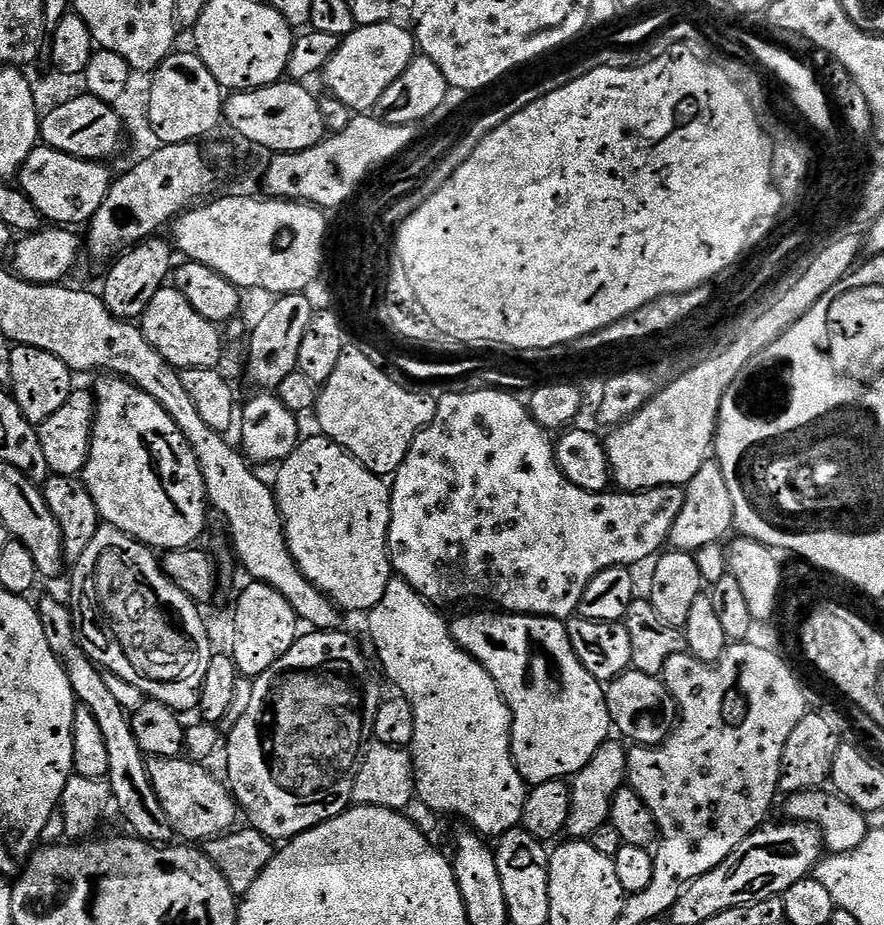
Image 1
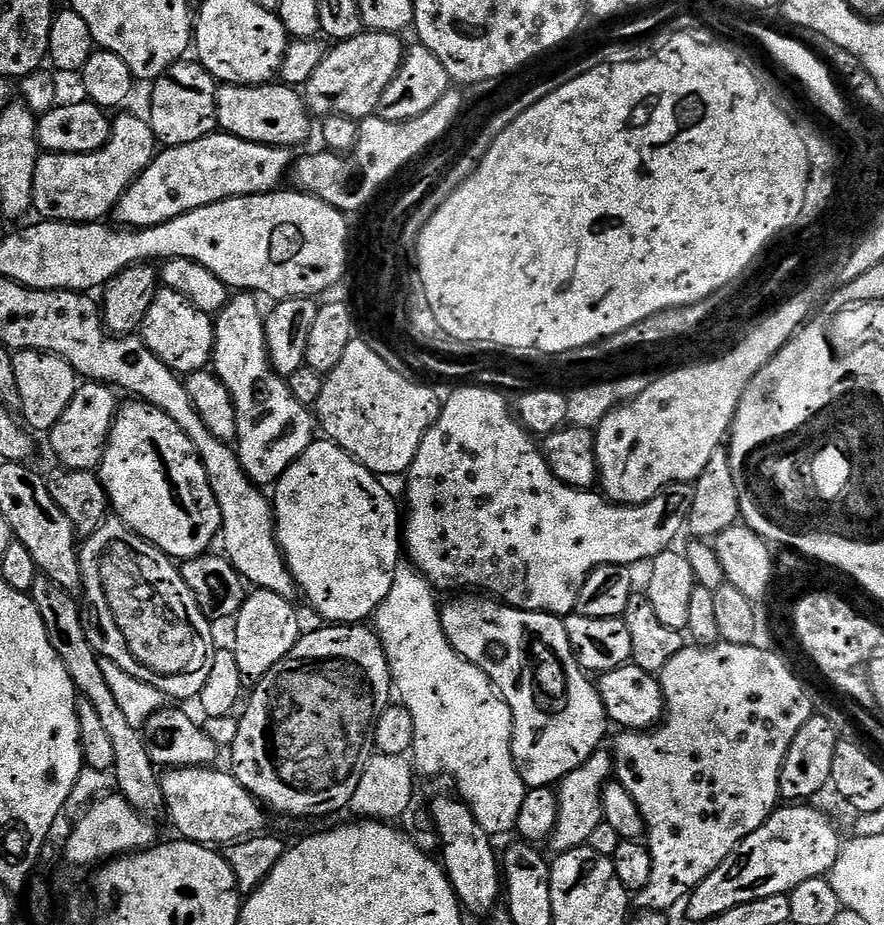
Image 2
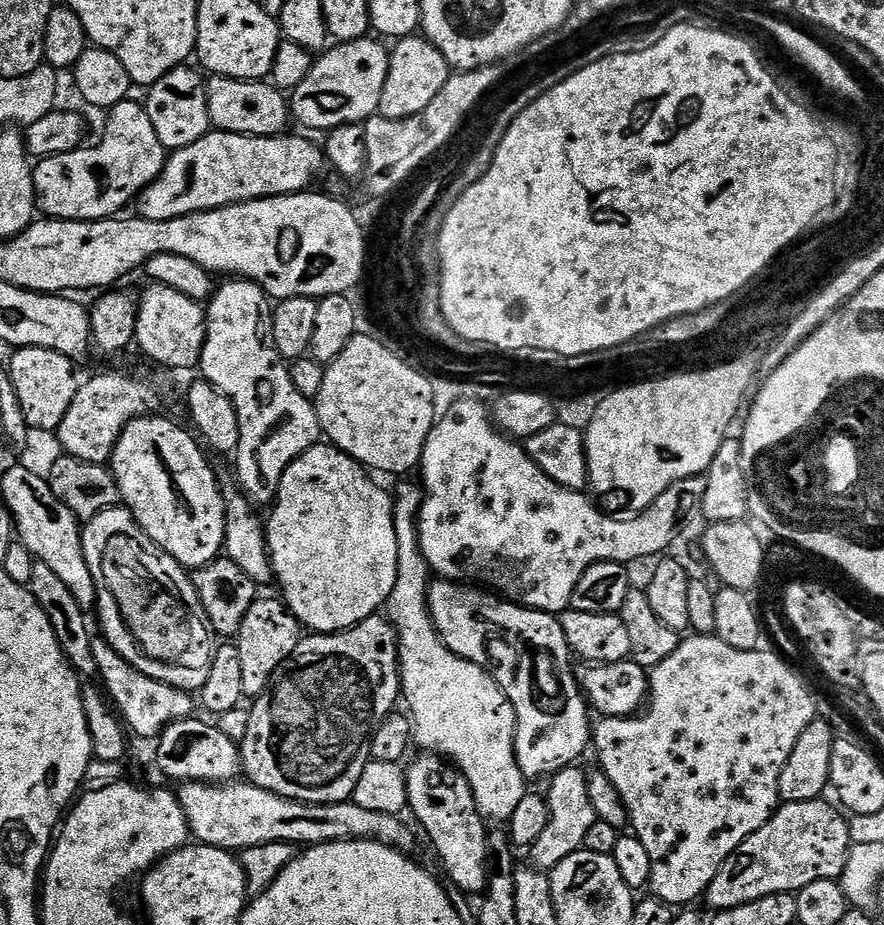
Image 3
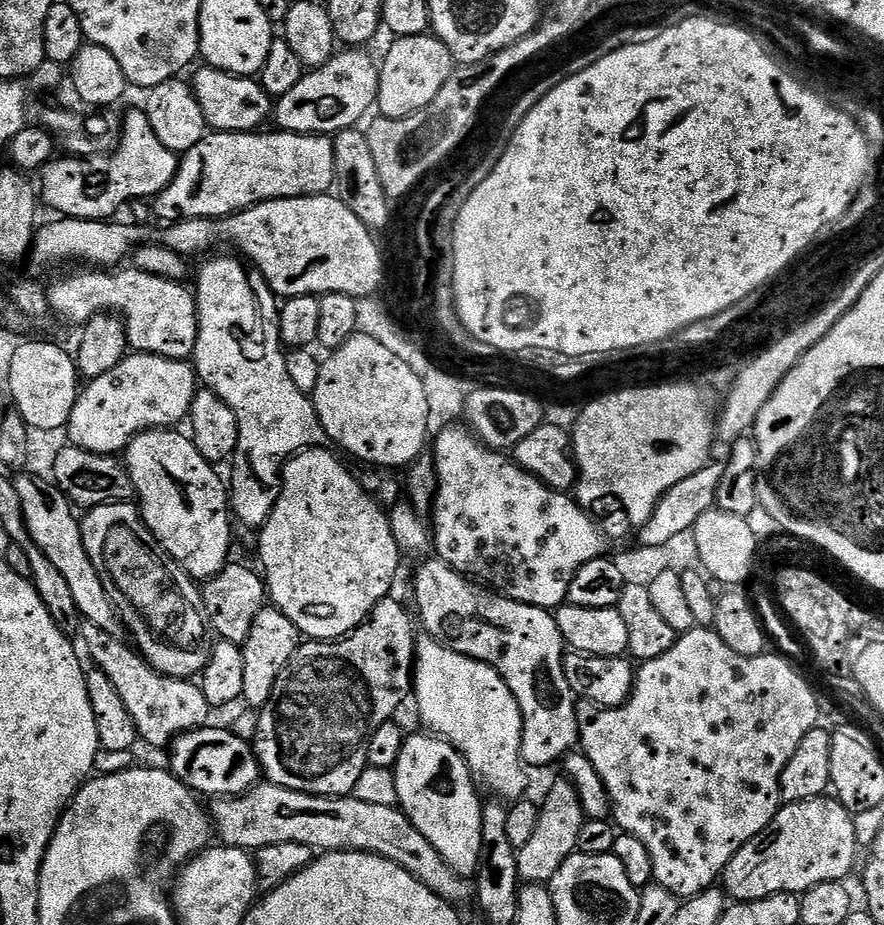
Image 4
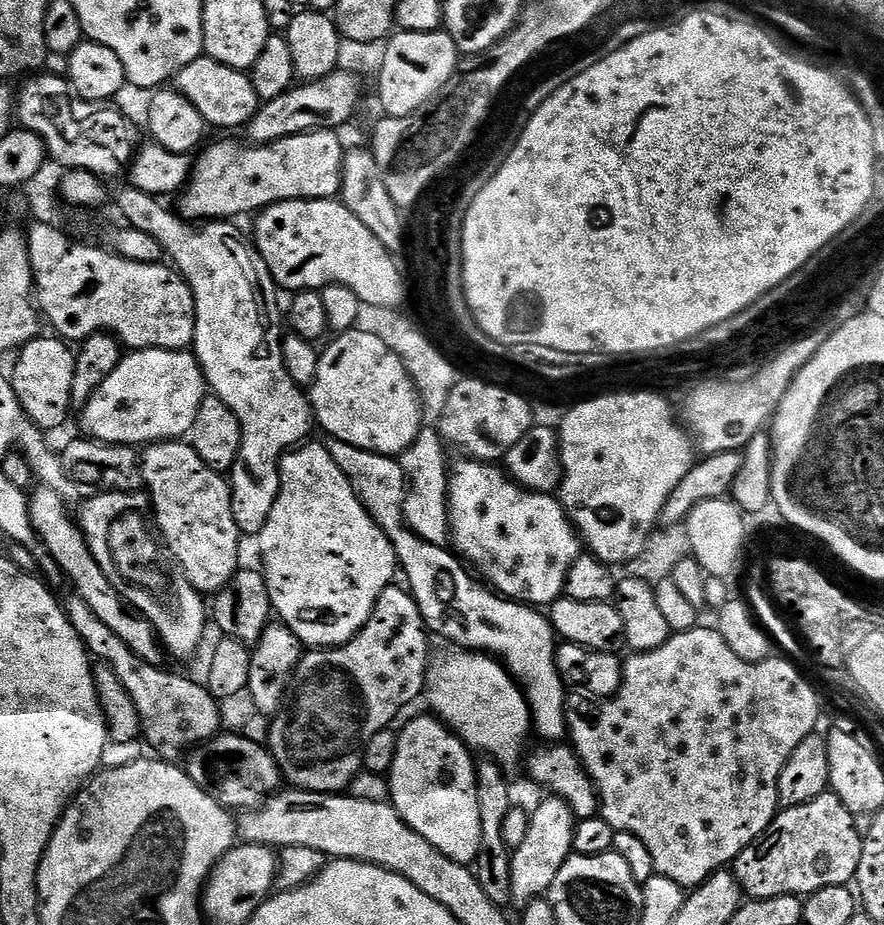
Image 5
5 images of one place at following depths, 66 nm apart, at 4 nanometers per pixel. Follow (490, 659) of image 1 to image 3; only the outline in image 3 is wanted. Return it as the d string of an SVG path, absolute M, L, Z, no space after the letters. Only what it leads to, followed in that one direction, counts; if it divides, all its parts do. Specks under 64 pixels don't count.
M436 578L429 583L428 586L428 609L432 612L432 621L438 630L438 634L442 638L442 642L450 650L454 650L454 654L458 654L463 660L474 662L474 666L482 666L482 670L486 670L494 678L494 682L498 682L498 686L506 694L506 698L510 702L510 706L514 706L514 714L516 715L516 757L518 758L518 766L522 770L525 778L532 776L544 776L543 778L551 778L555 772L561 772L564 768L573 767L577 763L576 760L584 751L589 751L592 744L593 721L588 721L588 712L590 713L590 705L581 689L580 681L577 673L572 673L572 663L574 657L568 651L568 643L566 642L566 634L562 634L562 626L559 619L551 612L539 612L536 608L524 608L520 604L513 604L511 600L505 600L488 590L481 590L476 586L465 586L463 583L455 580L446 580Z

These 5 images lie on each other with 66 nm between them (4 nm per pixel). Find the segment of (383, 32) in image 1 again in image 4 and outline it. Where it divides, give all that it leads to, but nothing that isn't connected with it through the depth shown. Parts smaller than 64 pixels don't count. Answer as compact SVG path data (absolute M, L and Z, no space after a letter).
M340 50L336 55L332 56L321 68L313 68L305 71L302 82L298 82L298 86L294 86L294 90L290 90L287 94L282 94L278 97L274 104L274 124L281 132L299 132L301 134L335 134L346 130L347 128L357 127L361 122L360 119L367 114L368 111L373 111L376 99L378 98L378 90L380 89L380 65L377 57L367 56L367 51L364 50Z

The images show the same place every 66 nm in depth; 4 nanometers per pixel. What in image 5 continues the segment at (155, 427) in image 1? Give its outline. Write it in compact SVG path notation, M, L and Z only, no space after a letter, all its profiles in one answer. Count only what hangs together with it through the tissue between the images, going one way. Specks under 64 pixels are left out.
M178 440L147 445L143 449L140 465L155 527L173 560L184 571L184 577L201 594L215 594L227 588L241 567L242 541L231 508L229 481L206 466L191 443Z

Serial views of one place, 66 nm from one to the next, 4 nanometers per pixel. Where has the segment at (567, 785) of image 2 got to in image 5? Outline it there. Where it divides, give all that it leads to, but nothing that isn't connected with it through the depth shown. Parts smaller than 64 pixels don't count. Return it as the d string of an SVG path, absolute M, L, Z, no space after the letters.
M549 795L530 812L530 830L526 830L526 838L522 846L512 852L512 865L510 866L510 882L512 883L511 903L517 906L529 904L532 900L547 897L550 886L554 886L554 878L558 878L558 870L573 855L572 843L574 830L578 823L566 801Z

